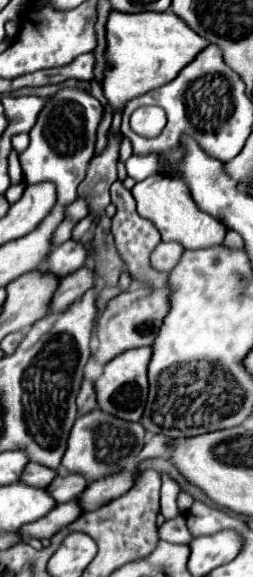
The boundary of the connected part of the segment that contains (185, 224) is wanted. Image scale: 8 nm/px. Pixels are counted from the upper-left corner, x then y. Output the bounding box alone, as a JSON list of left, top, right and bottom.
[131,175,227,249]

